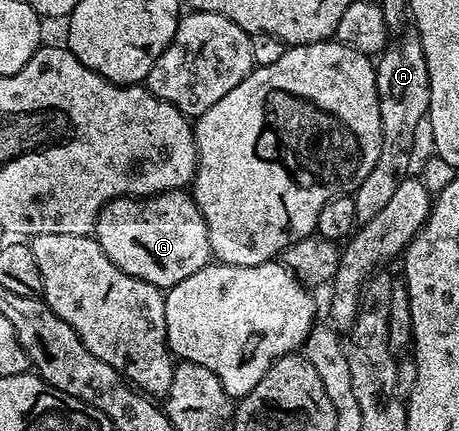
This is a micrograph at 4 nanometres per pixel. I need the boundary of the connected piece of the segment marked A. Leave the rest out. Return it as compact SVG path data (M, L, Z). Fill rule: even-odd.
M402 34L395 42L387 43L376 60L376 90L380 98L380 158L372 166L372 174L360 182L353 192L356 218L363 225L384 206L388 206L396 186L411 175L410 163L414 160L414 139L418 136L418 127L423 127L430 110L430 83L428 82L428 62L424 62L424 46L417 34Z

